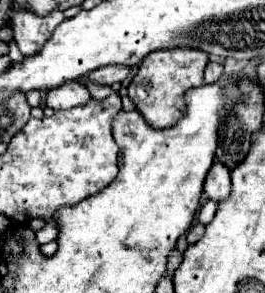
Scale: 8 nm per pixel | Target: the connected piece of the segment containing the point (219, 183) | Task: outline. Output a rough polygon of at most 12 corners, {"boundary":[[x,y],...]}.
{"boundary":[[213,161],[205,177],[205,193],[223,201],[231,191],[229,169]]}

